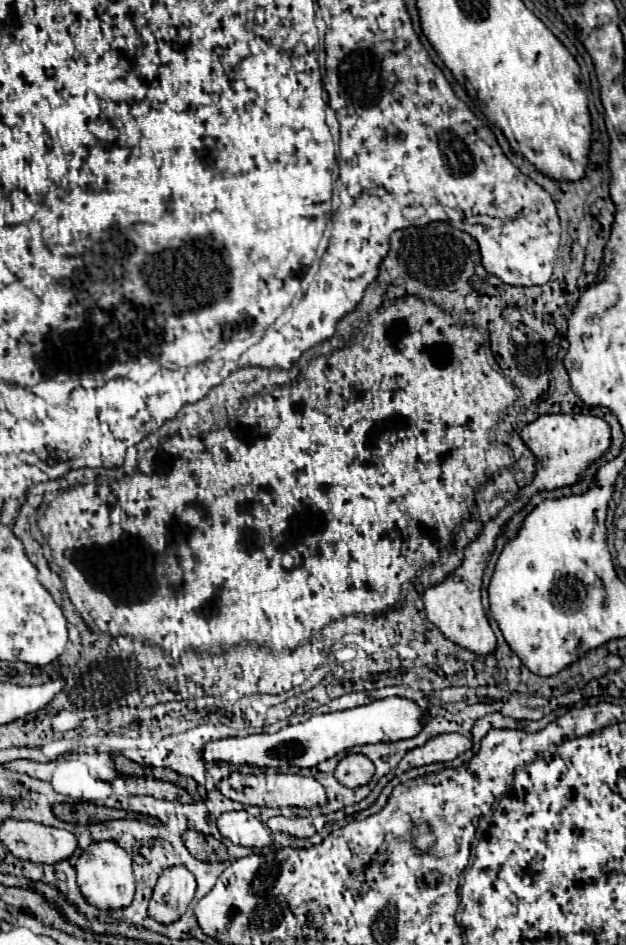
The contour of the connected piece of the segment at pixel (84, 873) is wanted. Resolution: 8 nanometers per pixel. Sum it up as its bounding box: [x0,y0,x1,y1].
[78,841,134,909]

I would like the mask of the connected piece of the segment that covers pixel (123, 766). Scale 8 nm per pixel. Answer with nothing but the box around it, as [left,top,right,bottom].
[114,755,144,777]

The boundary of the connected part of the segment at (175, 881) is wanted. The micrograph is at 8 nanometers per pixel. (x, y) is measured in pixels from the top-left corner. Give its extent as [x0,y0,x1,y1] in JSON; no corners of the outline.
[148,867,196,925]

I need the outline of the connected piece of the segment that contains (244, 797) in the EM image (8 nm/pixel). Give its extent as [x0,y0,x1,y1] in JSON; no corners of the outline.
[220,771,326,809]

